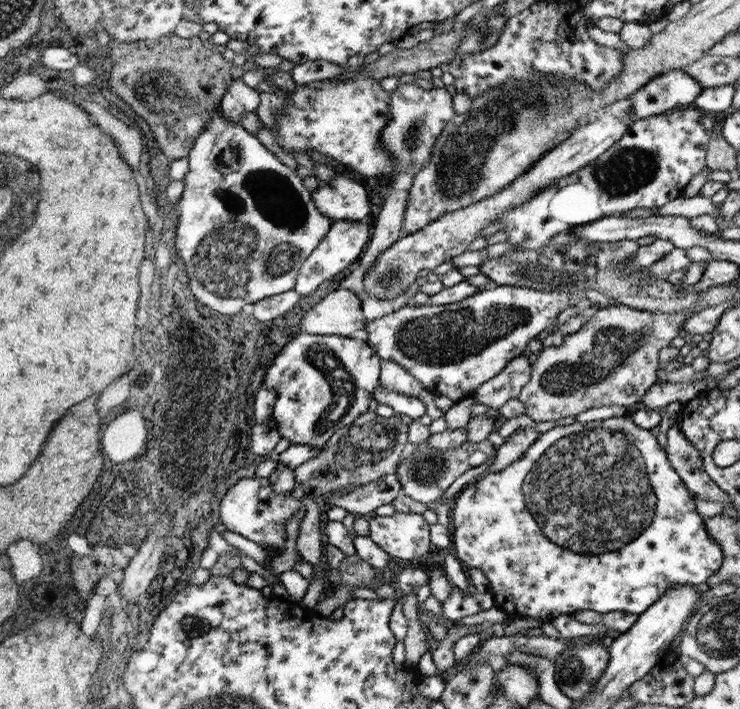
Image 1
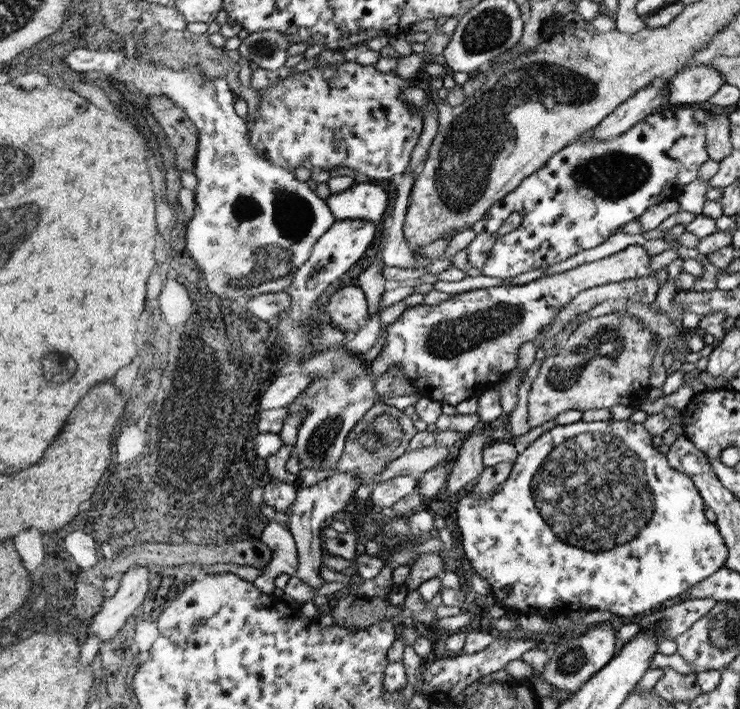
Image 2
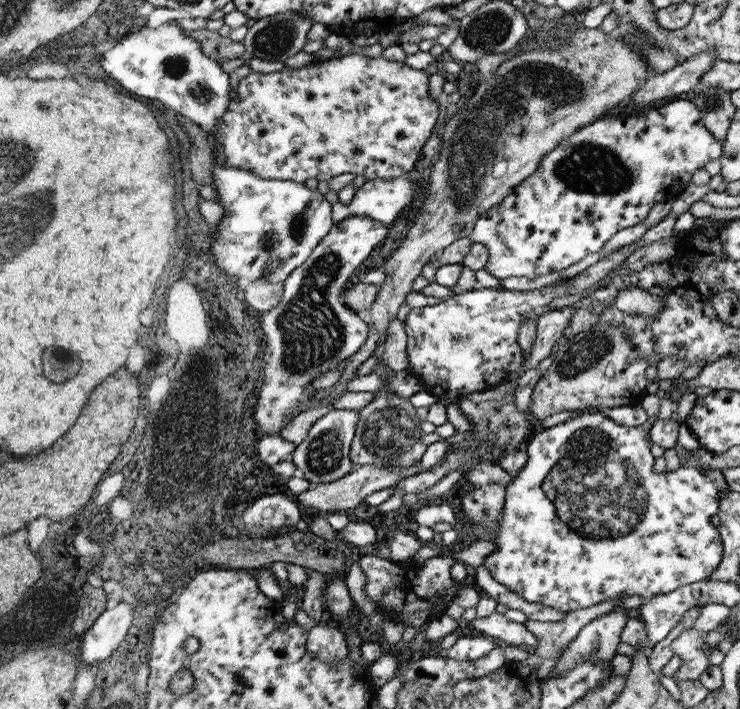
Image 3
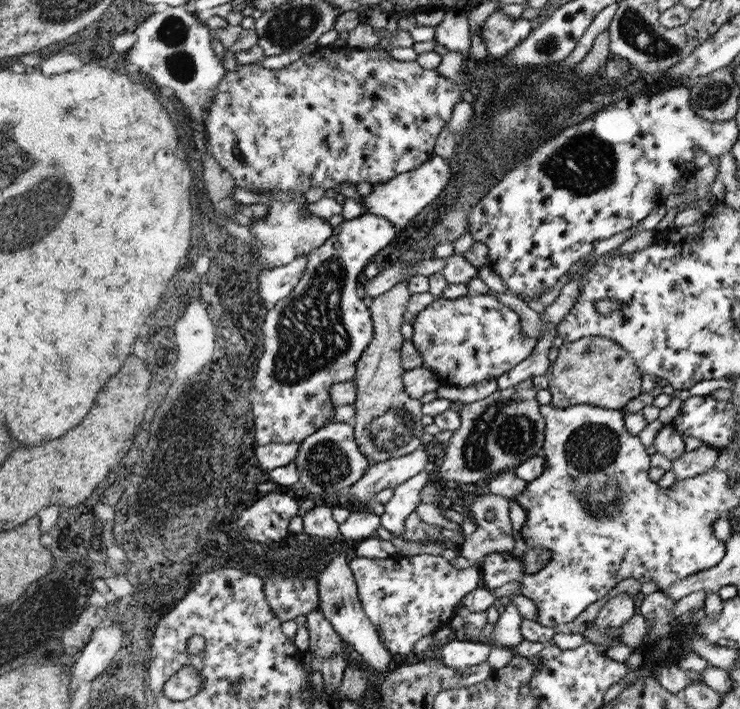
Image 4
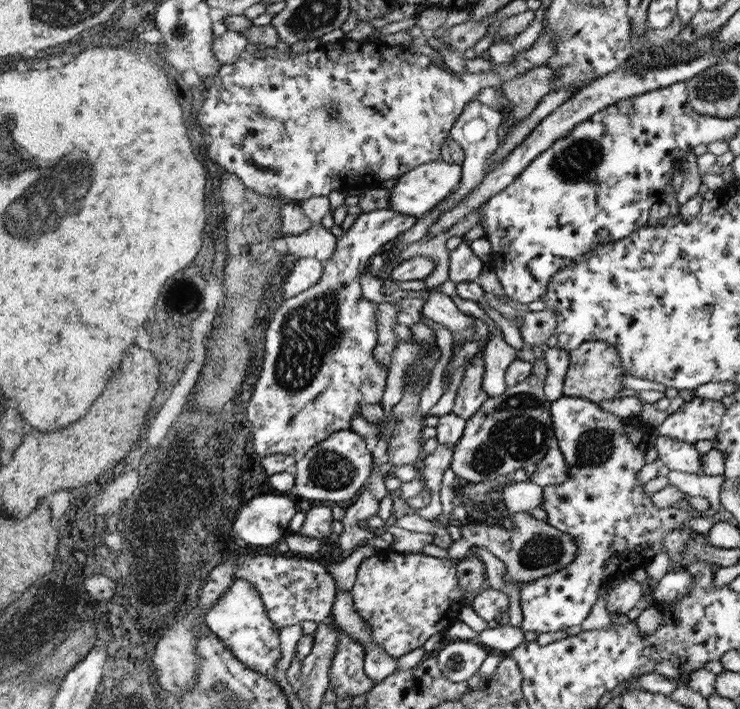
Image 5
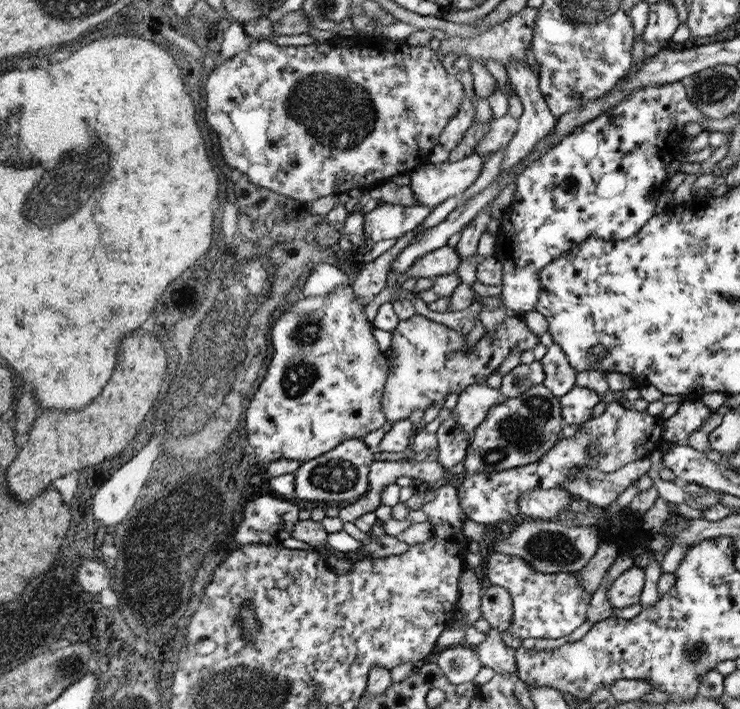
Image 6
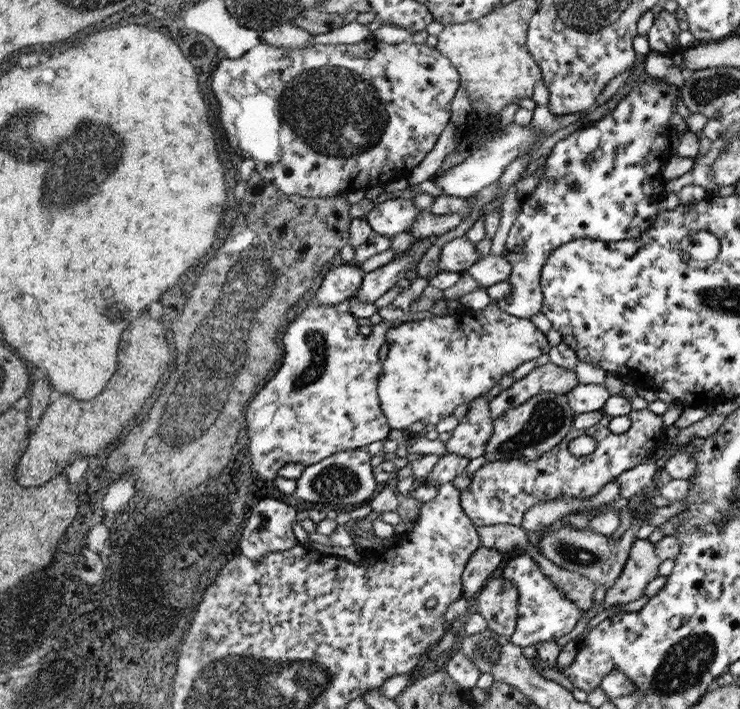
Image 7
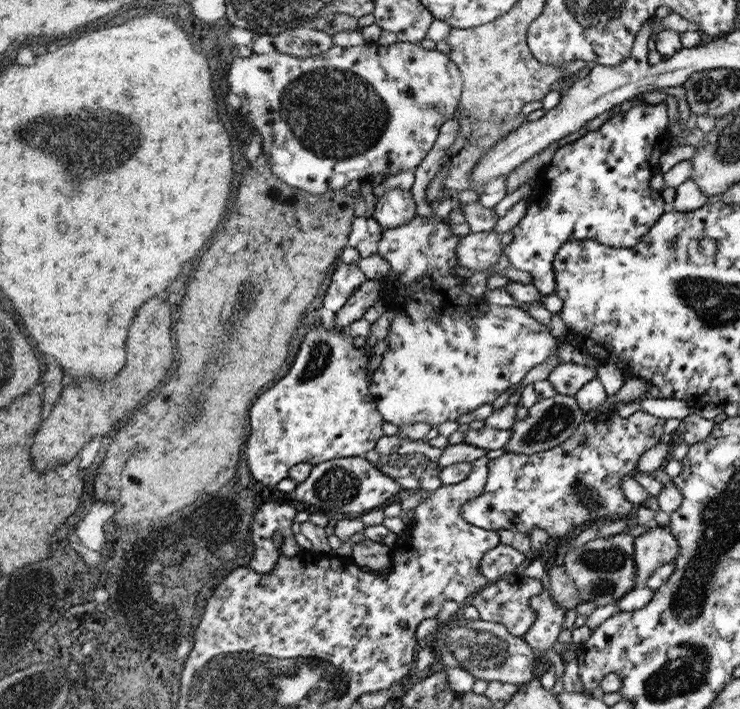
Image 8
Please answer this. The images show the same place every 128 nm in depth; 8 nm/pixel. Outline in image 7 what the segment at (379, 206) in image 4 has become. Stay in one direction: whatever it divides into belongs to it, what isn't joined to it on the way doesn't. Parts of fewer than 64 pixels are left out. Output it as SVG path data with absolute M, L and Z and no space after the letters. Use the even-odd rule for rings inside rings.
M512 122L504 126L502 133L492 137L484 147L474 148L472 155L467 157L462 163L443 172L441 170L437 171L431 180L446 195L474 198L476 192L480 192L485 186L498 182L498 178L502 176L506 166L514 162L514 158L528 154L536 146L538 138L540 138L540 129L536 129L534 125L520 126Z

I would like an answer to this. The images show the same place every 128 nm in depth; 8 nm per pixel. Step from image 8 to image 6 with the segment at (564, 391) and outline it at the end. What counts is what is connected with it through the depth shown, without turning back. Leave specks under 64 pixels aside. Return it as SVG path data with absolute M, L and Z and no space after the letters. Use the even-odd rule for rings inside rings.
M534 361L531 364L520 363L507 374L503 376L502 384L499 388L502 401L516 399L530 390L544 384L546 373L544 365L540 361Z

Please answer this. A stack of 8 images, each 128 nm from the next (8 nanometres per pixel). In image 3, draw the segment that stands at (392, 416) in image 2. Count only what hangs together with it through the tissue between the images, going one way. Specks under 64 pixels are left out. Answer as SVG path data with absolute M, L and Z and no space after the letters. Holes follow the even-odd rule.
M379 360L374 373L380 376L384 385L372 393L373 398L369 400L367 406L356 411L359 419L349 448L349 457L355 467L362 465L385 467L391 464L390 462L397 461L401 455L404 455L405 449L410 448L412 443L418 442L423 435L417 409L407 398L402 398L388 389L388 376L394 376L396 371Z

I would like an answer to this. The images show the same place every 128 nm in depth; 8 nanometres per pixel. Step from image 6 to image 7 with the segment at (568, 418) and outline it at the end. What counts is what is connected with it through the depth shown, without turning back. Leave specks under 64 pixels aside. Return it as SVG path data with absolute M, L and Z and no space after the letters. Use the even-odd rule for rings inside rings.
M578 383L576 388L566 395L572 411L579 415L593 411L601 411L611 398L608 389L600 384Z

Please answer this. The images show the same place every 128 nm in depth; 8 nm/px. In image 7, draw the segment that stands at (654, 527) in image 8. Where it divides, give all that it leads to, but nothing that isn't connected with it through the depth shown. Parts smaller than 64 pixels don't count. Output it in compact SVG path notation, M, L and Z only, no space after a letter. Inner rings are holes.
M675 535L663 537L662 542L657 544L652 544L652 542L647 539L637 539L632 546L630 556L628 556L624 568L622 568L620 578L616 580L616 584L614 584L610 590L606 591L602 604L598 604L598 606L593 604L593 606L587 610L587 614L593 618L607 607L638 600L638 598L643 596L646 585L658 576L658 566L660 566L664 560L668 560L668 558L673 559L675 556L678 556L678 553L680 553L680 546Z

